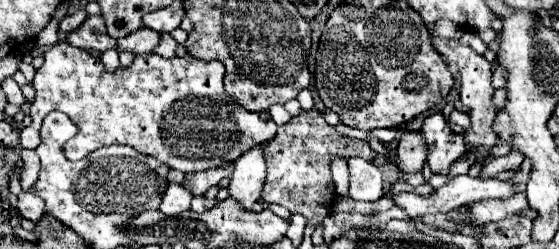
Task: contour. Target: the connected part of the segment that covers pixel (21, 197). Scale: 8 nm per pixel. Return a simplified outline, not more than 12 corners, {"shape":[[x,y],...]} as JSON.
{"shape":[[32,192],[18,194],[18,210],[26,220],[38,222],[44,200]]}

